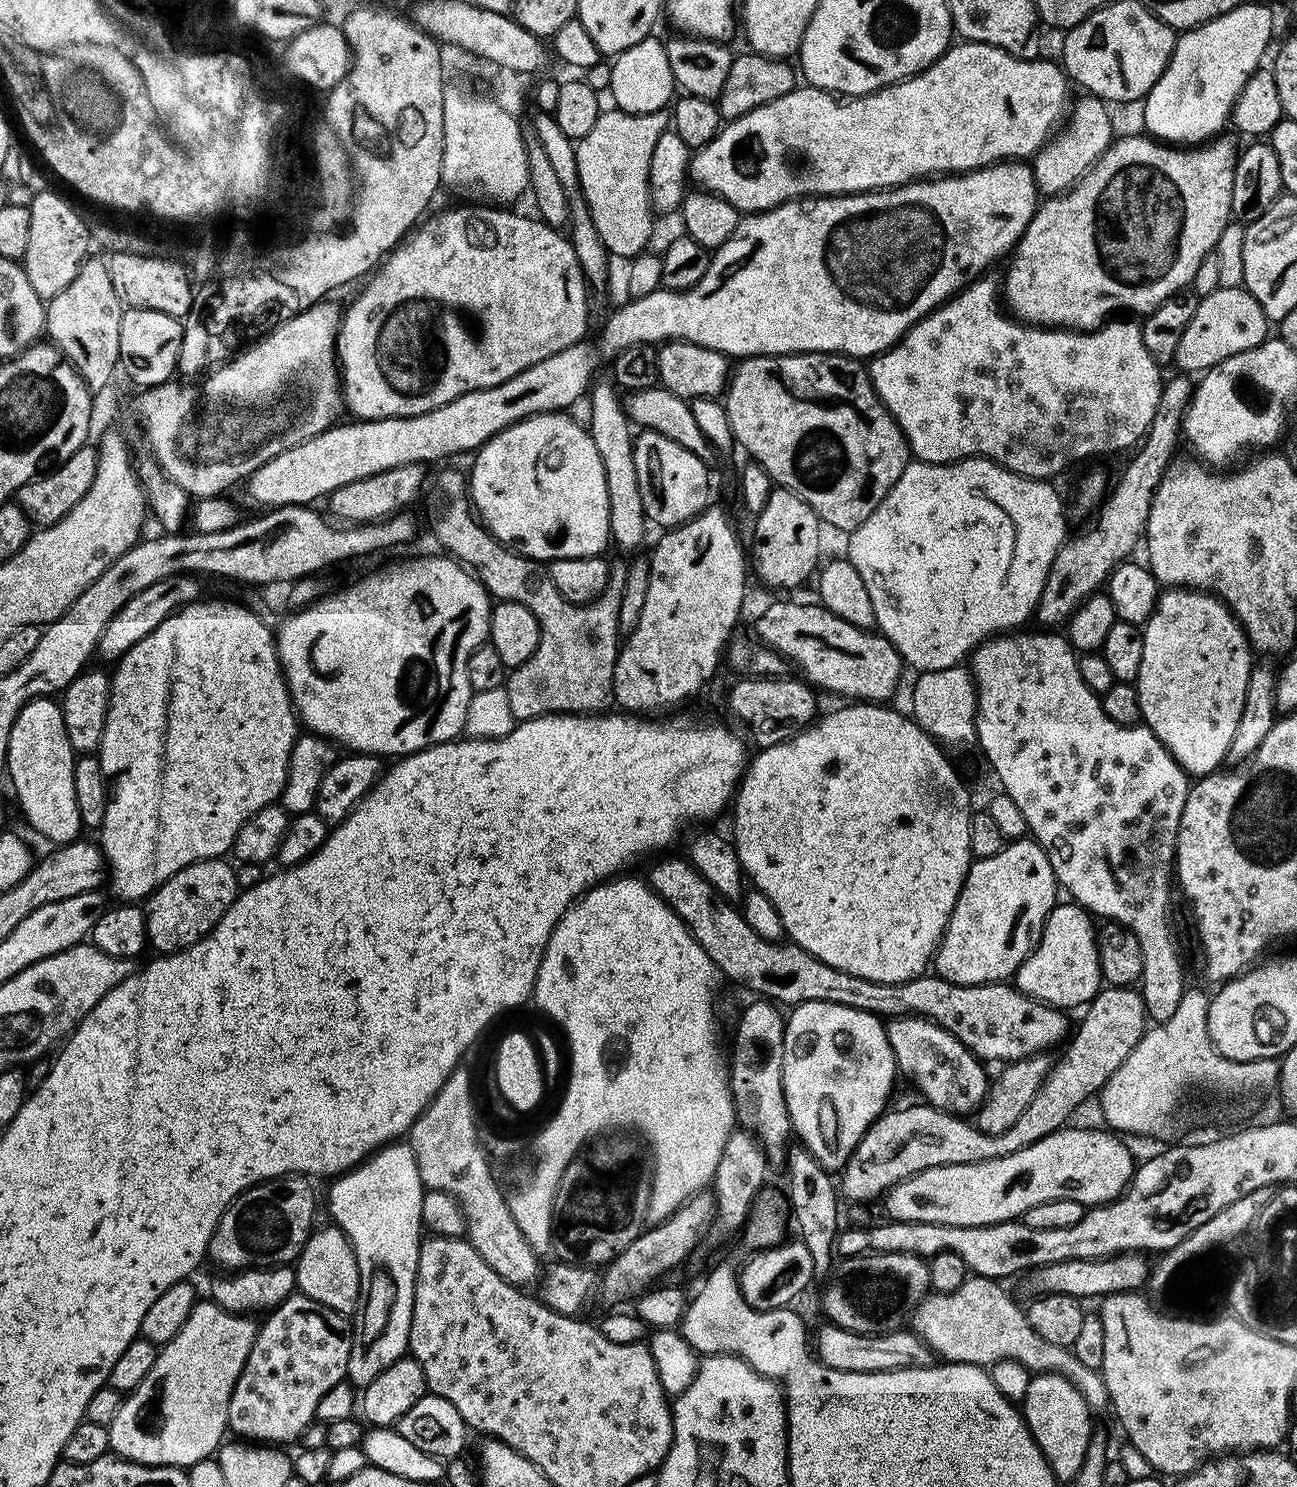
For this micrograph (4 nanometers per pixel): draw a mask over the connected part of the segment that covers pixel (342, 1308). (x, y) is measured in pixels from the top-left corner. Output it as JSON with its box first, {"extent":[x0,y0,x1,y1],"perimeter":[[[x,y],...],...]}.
{"extent":[294,1226,360,1317],"perimeter":[[[337,1226],[329,1227],[313,1231],[300,1251],[294,1262],[296,1287],[299,1295],[314,1298],[314,1302],[322,1302],[322,1306],[330,1306],[330,1310],[351,1317],[360,1303],[358,1258],[347,1234]]]}

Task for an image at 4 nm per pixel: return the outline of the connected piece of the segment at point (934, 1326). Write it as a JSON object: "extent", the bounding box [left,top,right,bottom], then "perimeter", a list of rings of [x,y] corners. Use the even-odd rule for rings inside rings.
{"extent":[910,1274,1110,1410],"perimeter":[[[975,1274],[969,1275],[962,1282],[962,1286],[953,1292],[932,1292],[925,1296],[916,1311],[910,1317],[911,1331],[924,1339],[928,1347],[941,1361],[954,1364],[978,1364],[981,1366],[991,1366],[997,1364],[999,1360],[1013,1360],[1022,1366],[1026,1366],[1033,1374],[1042,1372],[1058,1372],[1071,1382],[1074,1387],[1086,1398],[1089,1408],[1099,1410],[1107,1409],[1110,1401],[1106,1382],[1100,1372],[1090,1370],[1090,1366],[1082,1366],[1078,1358],[1069,1349],[1062,1346],[1054,1346],[1054,1342],[1046,1342],[1039,1334],[1034,1334],[1030,1326],[1028,1317],[1023,1307],[1012,1301],[1010,1293],[1004,1289],[1005,1285],[999,1280],[991,1280],[985,1276]]]}

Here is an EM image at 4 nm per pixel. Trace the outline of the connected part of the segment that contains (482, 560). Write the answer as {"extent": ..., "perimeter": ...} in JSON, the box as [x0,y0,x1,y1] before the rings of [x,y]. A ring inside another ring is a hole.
{"extent":[426,468,628,722],"perimeter":[[[444,468],[436,476],[436,485],[429,487],[426,492],[426,500],[428,496],[428,524],[432,527],[432,532],[436,535],[436,540],[441,544],[443,551],[447,555],[457,559],[465,568],[471,570],[476,579],[484,585],[489,597],[493,601],[499,602],[502,600],[513,600],[519,604],[525,604],[527,608],[532,611],[534,618],[540,627],[540,641],[534,650],[534,654],[530,654],[530,658],[526,658],[526,662],[522,662],[522,666],[511,669],[506,676],[506,687],[508,689],[508,697],[510,698],[510,710],[514,710],[514,718],[517,722],[522,720],[533,720],[535,716],[550,716],[554,712],[567,712],[569,714],[600,714],[605,711],[604,708],[609,703],[613,703],[614,697],[612,695],[612,679],[614,678],[614,666],[616,665],[616,653],[618,651],[618,637],[620,631],[618,630],[618,606],[622,602],[622,590],[624,589],[624,579],[628,573],[627,567],[622,563],[611,565],[608,573],[608,584],[604,588],[603,594],[597,600],[591,600],[589,604],[571,604],[566,598],[560,596],[558,586],[554,586],[554,582],[548,577],[548,569],[539,560],[532,560],[528,556],[523,556],[521,552],[515,551],[508,547],[507,544],[499,544],[498,541],[488,533],[488,529],[480,523],[479,519],[474,515],[473,509],[470,507],[470,497],[466,487],[465,473],[455,472],[452,468]]]}

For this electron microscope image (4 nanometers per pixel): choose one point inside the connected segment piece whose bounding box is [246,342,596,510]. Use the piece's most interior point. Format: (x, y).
(341, 454)

